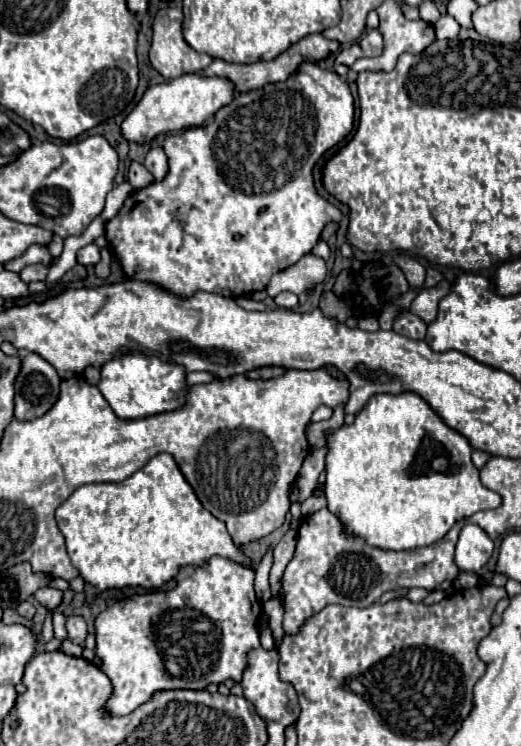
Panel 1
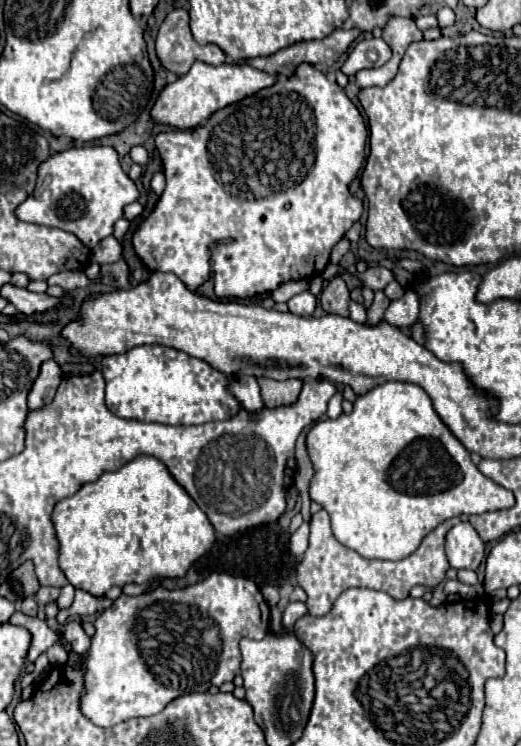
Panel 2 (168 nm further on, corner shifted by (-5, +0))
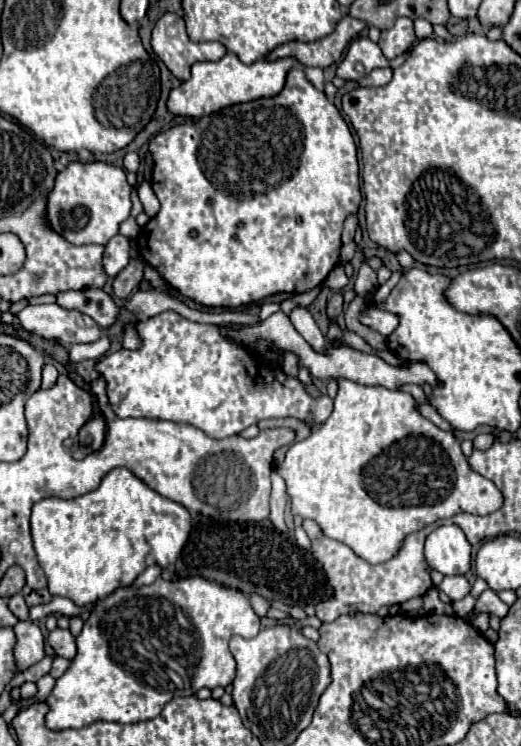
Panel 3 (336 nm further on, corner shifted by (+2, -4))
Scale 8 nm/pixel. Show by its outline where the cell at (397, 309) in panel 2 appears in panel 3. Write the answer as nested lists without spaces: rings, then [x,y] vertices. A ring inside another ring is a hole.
[[[369,306],[369,308],[361,314],[359,320],[361,320],[365,326],[377,330],[377,332],[383,334],[383,336],[389,336],[389,334],[397,328],[397,324],[399,324],[397,314],[385,312],[385,310],[377,308],[377,306]]]

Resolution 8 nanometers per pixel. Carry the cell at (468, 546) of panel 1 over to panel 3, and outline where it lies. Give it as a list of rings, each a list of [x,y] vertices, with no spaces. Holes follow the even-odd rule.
[[[455,524],[439,526],[425,540],[425,558],[445,576],[465,574],[471,568],[471,544]]]

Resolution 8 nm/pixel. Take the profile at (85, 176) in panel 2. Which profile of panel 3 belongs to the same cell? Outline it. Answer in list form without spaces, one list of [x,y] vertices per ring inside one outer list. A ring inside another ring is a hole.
[[[69,162],[57,174],[55,186],[47,196],[45,218],[51,230],[71,244],[107,244],[117,234],[119,224],[131,212],[131,186],[125,172],[105,162]]]

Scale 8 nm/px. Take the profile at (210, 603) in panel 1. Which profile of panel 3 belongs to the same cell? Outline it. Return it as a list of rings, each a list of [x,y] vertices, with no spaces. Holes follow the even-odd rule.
[[[157,578],[153,584],[139,590],[117,588],[107,598],[99,600],[91,610],[81,634],[77,636],[77,656],[69,670],[57,680],[47,698],[47,726],[51,730],[85,728],[97,720],[133,724],[159,716],[163,706],[179,696],[193,696],[201,688],[227,686],[235,678],[235,660],[229,652],[229,638],[239,634],[253,638],[261,630],[259,616],[253,612],[249,598],[233,588],[209,582],[203,578],[187,578],[169,582]]]

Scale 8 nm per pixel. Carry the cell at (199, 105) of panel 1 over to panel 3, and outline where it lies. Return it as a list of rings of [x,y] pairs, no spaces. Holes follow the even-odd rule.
[[[227,52],[219,62],[197,62],[191,68],[191,78],[181,82],[181,86],[173,88],[167,98],[167,110],[173,116],[185,116],[185,118],[203,118],[207,114],[213,114],[221,108],[239,104],[239,102],[251,102],[257,98],[269,98],[281,92],[285,84],[287,70],[295,66],[297,60],[293,58],[281,58],[275,62],[269,60],[257,60],[253,64],[243,64],[233,52]]]

